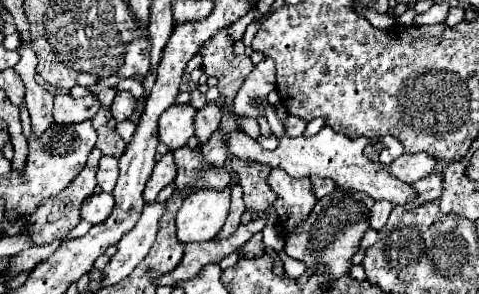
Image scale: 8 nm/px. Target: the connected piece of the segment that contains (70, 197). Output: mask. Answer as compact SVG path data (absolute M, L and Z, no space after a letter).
M95 147L95 151L91 151L89 159L87 159L87 165L83 167L83 171L77 175L75 181L71 181L55 199L49 199L45 201L33 215L31 215L31 223L33 223L33 229L29 233L29 237L35 241L35 245L45 245L45 243L51 243L53 239L63 239L69 229L73 229L81 219L79 219L79 209L81 209L81 203L93 195L93 189L97 185L95 181L95 173L97 173L97 165L99 165L99 159L103 157L101 149Z

